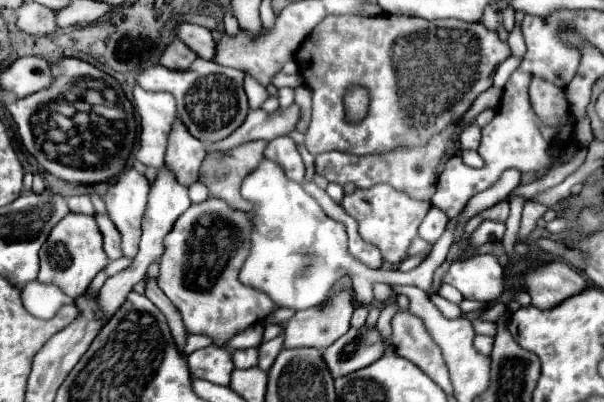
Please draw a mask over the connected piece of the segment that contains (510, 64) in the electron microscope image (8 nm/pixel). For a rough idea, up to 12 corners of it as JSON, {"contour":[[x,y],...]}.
{"contour":[[509,58],[497,68],[493,86],[503,88],[521,58]]}

